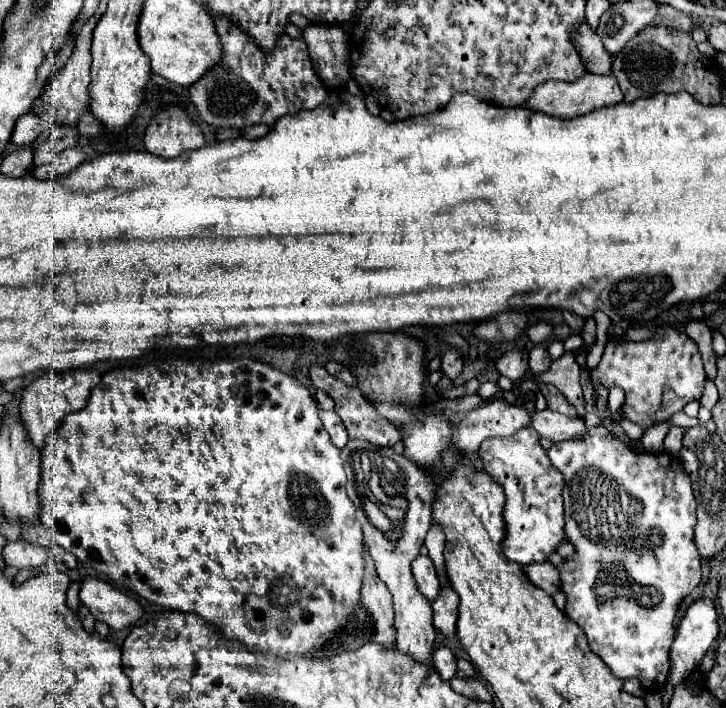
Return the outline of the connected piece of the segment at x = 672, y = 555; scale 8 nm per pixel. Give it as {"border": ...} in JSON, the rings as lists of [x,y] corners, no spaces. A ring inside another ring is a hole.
{"border":[[[592,427],[584,439],[570,439],[566,443],[552,443],[552,447],[546,451],[552,467],[556,467],[564,475],[564,487],[562,487],[562,497],[564,497],[564,535],[570,545],[574,545],[574,555],[564,561],[564,565],[558,567],[560,571],[560,581],[562,581],[562,591],[566,595],[566,609],[564,613],[576,621],[586,637],[590,649],[610,667],[610,671],[618,679],[628,679],[636,677],[646,691],[654,691],[664,687],[670,671],[670,645],[674,639],[674,617],[678,613],[680,601],[702,583],[702,559],[700,553],[696,551],[694,543],[694,525],[696,525],[696,499],[690,487],[688,473],[682,469],[682,463],[678,457],[668,455],[668,453],[634,453],[630,447],[620,443],[618,439],[610,437],[610,433],[604,427]],[[608,567],[620,567],[624,573],[604,573]]]}

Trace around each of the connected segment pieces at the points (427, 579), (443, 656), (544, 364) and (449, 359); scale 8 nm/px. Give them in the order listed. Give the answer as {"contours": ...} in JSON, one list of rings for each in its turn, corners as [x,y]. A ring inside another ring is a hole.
{"contours":[[[[418,555],[412,561],[412,575],[414,575],[414,581],[416,581],[418,591],[428,601],[436,599],[436,593],[440,591],[440,583],[438,583],[438,575],[436,575],[436,567],[434,567],[432,559],[430,557],[424,557],[424,555]]],[[[438,645],[436,651],[432,651],[432,653],[434,653],[432,661],[434,661],[436,671],[440,673],[442,679],[450,681],[452,675],[456,675],[456,659],[454,659],[452,651],[448,647],[444,647],[444,645]]],[[[536,345],[530,351],[530,367],[532,367],[532,371],[544,373],[544,371],[548,371],[550,363],[552,363],[552,357],[550,357],[550,353],[548,353],[548,349],[544,345]]],[[[448,349],[446,353],[442,353],[442,371],[454,379],[462,373],[462,359],[454,349]]]]}

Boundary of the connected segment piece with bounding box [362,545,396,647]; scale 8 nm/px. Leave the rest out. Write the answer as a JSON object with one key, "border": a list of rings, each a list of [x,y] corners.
{"border":[[[364,545],[364,561],[366,561],[366,571],[364,571],[364,583],[362,583],[362,603],[374,619],[374,627],[376,627],[374,639],[388,647],[388,645],[394,645],[396,641],[396,631],[392,627],[394,611],[392,611],[390,591],[376,575],[376,569],[374,569],[372,557],[366,551],[366,545]]]}

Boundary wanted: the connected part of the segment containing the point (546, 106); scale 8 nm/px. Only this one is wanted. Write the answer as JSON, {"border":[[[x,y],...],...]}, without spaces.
{"border":[[[586,73],[586,75],[582,75],[574,83],[546,81],[546,83],[538,85],[536,91],[532,93],[532,97],[526,101],[526,107],[530,107],[532,111],[542,111],[542,113],[552,115],[552,117],[572,119],[572,117],[590,113],[590,111],[600,109],[600,107],[616,105],[620,101],[622,101],[622,91],[620,91],[614,75],[594,75],[594,73]]]}

